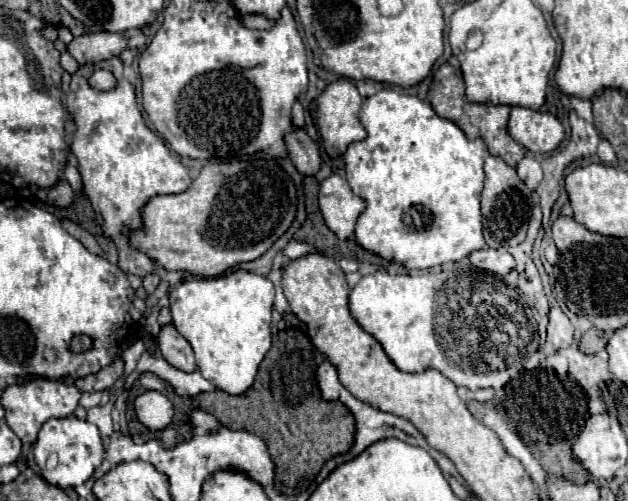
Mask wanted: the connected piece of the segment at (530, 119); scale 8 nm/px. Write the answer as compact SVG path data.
M512 107L510 135L532 153L550 153L564 141L564 127L552 113Z

